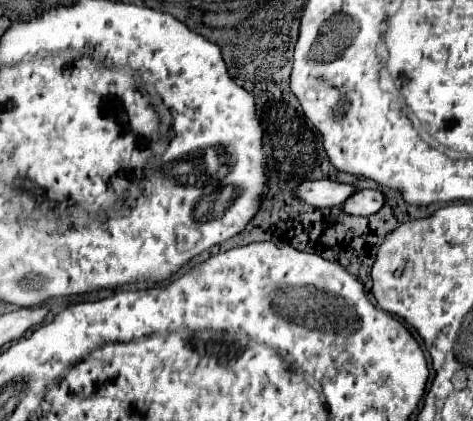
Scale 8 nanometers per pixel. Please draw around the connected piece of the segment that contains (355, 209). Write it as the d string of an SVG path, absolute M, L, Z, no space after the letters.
M363 189L363 191L355 191L355 193L343 203L343 211L345 211L347 215L367 217L367 215L377 213L383 203L385 203L383 193L373 191L373 189Z

